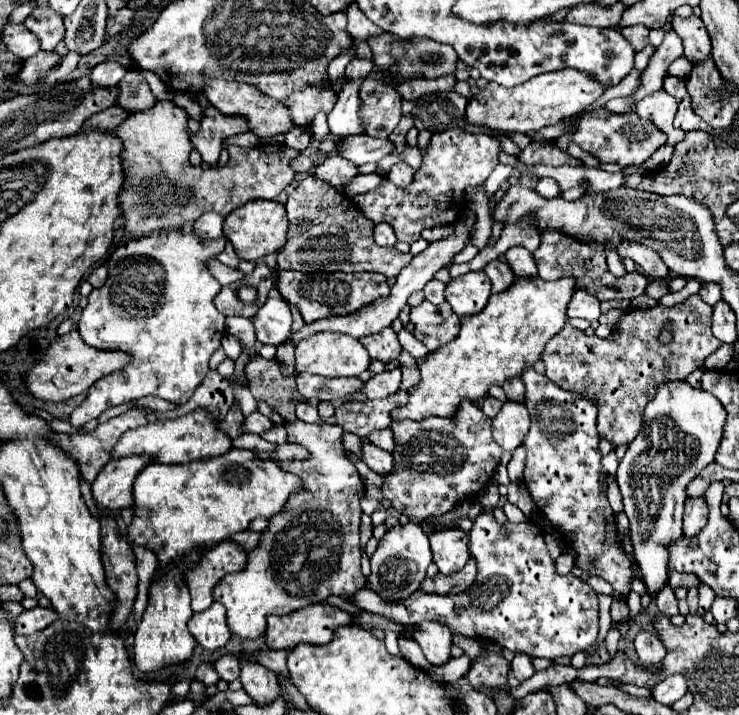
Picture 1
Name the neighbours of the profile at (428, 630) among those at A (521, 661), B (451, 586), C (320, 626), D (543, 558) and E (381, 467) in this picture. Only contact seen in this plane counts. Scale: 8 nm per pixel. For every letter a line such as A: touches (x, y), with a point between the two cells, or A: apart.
A: apart
B: apart
C: apart
D: touches (434, 620)
E: apart

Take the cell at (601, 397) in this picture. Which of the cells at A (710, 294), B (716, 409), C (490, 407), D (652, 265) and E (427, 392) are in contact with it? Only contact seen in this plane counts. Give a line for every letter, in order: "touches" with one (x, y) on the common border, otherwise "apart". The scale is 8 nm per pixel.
A: touches (703, 299)
B: touches (647, 403)
C: apart
D: apart
E: touches (550, 338)

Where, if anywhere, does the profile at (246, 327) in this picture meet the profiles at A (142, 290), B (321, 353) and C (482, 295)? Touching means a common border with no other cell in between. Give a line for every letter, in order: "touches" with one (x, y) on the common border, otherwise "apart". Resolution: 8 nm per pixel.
A: touches (225, 325)
B: apart
C: apart

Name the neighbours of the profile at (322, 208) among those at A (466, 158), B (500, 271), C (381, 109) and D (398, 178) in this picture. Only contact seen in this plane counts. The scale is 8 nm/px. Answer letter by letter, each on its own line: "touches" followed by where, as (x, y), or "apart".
A: touches (362, 212)
B: apart
C: apart
D: apart

